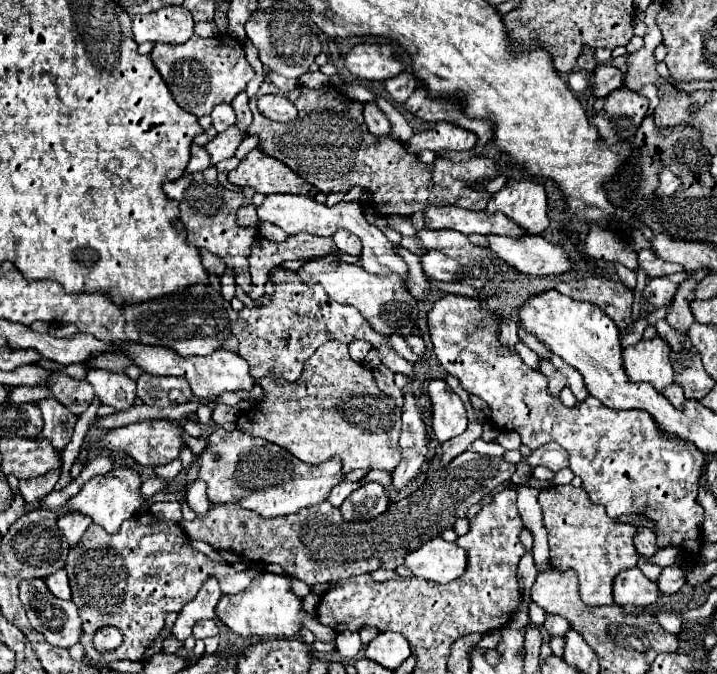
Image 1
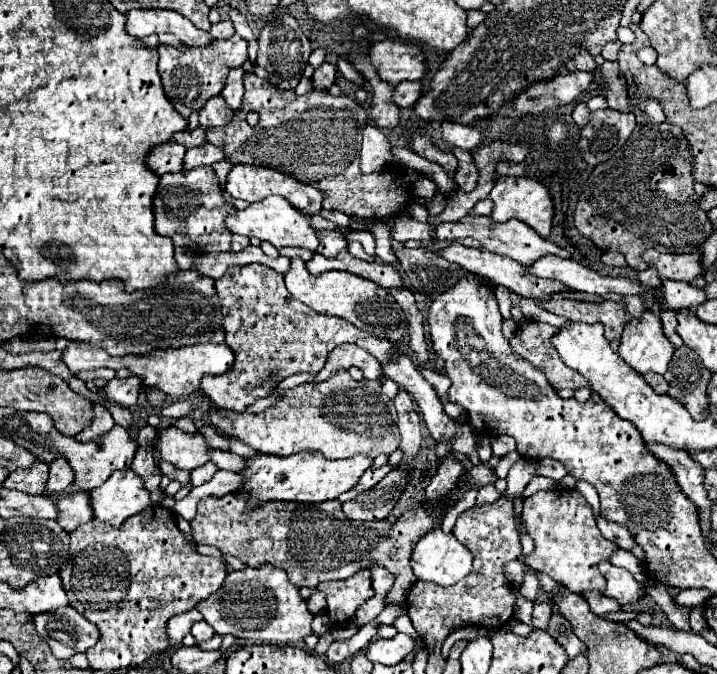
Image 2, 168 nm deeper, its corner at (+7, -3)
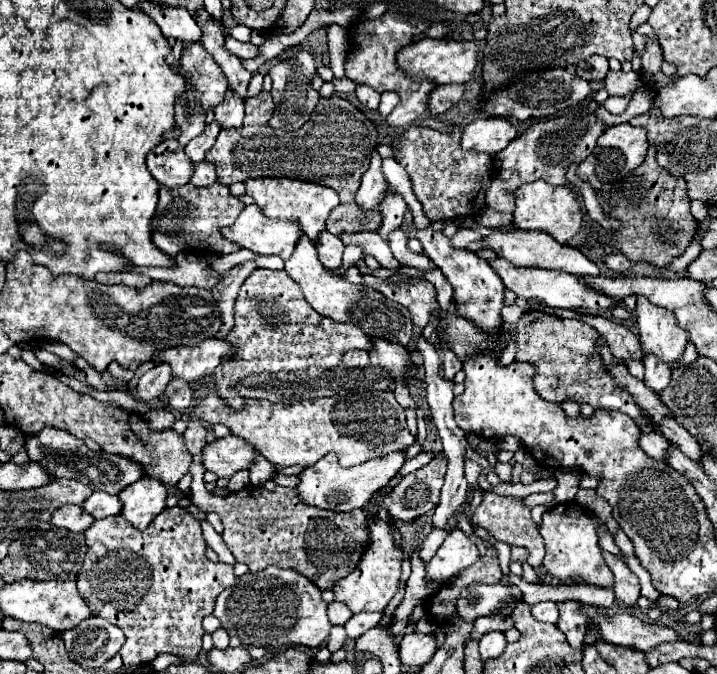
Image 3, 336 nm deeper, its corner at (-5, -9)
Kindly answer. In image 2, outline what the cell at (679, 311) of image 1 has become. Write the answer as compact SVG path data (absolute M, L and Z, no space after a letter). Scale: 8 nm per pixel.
M662 310L662 312L660 312L660 318L662 318L662 326L664 326L666 338L668 338L676 348L680 348L684 342L682 342L682 338L676 334L676 314L674 314L674 312L668 312L668 310Z

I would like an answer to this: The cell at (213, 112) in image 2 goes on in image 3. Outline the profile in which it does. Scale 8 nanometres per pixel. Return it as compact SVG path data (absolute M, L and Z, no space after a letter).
M228 90L228 96L224 98L224 104L214 108L216 114L216 122L220 124L220 128L240 128L242 120L244 120L244 100L240 100L240 96L236 96L232 90Z

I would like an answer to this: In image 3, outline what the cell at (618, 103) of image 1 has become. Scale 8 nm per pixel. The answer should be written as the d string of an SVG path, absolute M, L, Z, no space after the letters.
M618 124L618 126L608 126L600 140L596 142L594 152L578 166L576 174L590 182L594 190L602 190L604 196L608 196L608 190L612 188L612 184L620 178L626 176L628 172L632 172L646 156L648 150L648 138L646 138L646 130L644 128L636 128L630 124Z

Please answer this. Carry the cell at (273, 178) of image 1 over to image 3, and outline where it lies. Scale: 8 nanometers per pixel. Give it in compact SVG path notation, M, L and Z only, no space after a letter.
M248 178L246 182L246 194L254 198L256 206L266 214L268 218L288 218L298 220L302 226L302 232L316 240L318 232L326 228L326 218L334 206L338 206L338 194L332 188L324 188L312 182L300 182L292 178Z

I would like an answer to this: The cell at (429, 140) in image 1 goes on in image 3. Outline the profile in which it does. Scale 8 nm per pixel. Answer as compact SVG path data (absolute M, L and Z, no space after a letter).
M486 118L470 122L460 138L460 146L464 150L486 152L490 156L504 150L516 138L516 128L504 118Z

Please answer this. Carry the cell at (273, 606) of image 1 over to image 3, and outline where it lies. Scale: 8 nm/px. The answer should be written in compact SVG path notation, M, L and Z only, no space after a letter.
M268 566L256 574L248 572L236 578L236 584L216 598L212 614L222 622L222 628L230 636L240 638L244 646L282 648L302 644L318 648L326 642L332 628L320 590L296 570L284 570L278 566Z

